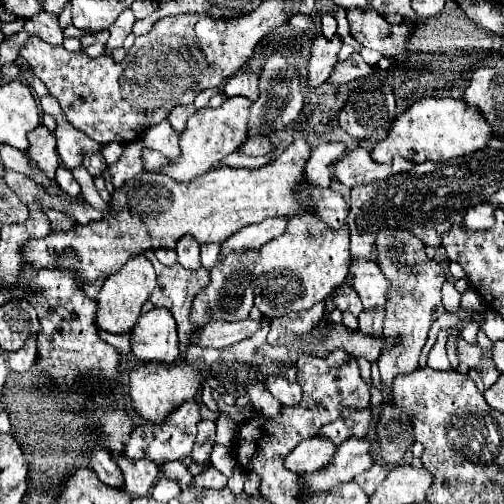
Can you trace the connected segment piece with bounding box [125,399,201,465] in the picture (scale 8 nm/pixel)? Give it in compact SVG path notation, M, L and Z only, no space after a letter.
M189 399L187 403L183 403L183 407L177 407L175 411L171 411L171 415L165 419L163 425L139 425L131 439L127 441L127 447L125 447L125 455L129 459L139 459L139 457L149 457L153 459L155 463L163 465L167 461L175 461L175 459L183 459L191 453L191 447L193 447L193 439L195 439L195 431L197 431L197 423L201 421L201 415L199 415L199 407L193 399Z

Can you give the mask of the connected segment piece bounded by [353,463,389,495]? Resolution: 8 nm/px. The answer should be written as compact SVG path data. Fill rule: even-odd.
M375 463L371 469L367 469L365 473L361 473L361 475L357 475L353 481L367 493L367 495L373 495L375 493L375 489L379 487L379 483L387 477L387 467L385 465L381 465L381 463Z

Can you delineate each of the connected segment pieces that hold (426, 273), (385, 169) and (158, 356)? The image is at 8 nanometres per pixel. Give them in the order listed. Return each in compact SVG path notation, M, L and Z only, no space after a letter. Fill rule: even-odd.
M383 231L377 237L377 263L391 279L391 299L385 309L385 329L387 347L379 355L379 373L381 373L381 391L393 389L393 379L401 373L411 373L418 368L421 349L427 341L427 331L433 321L445 313L441 303L441 285L447 279L441 265L433 263L425 255L425 245L409 235L409 231Z
M359 147L359 149L345 153L341 159L333 163L333 175L343 185L357 187L357 185L369 185L375 179L385 179L389 175L403 173L409 167L413 167L413 163L407 159L395 159L393 163L379 165L371 159L367 149Z
M151 309L131 329L131 353L139 363L177 363L179 339L171 311Z

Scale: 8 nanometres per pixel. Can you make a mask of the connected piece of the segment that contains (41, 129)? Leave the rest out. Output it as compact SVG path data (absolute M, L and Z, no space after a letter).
M37 125L27 135L27 139L29 139L29 149L25 151L25 155L53 181L55 179L55 171L59 167L55 135L51 135L45 125Z

